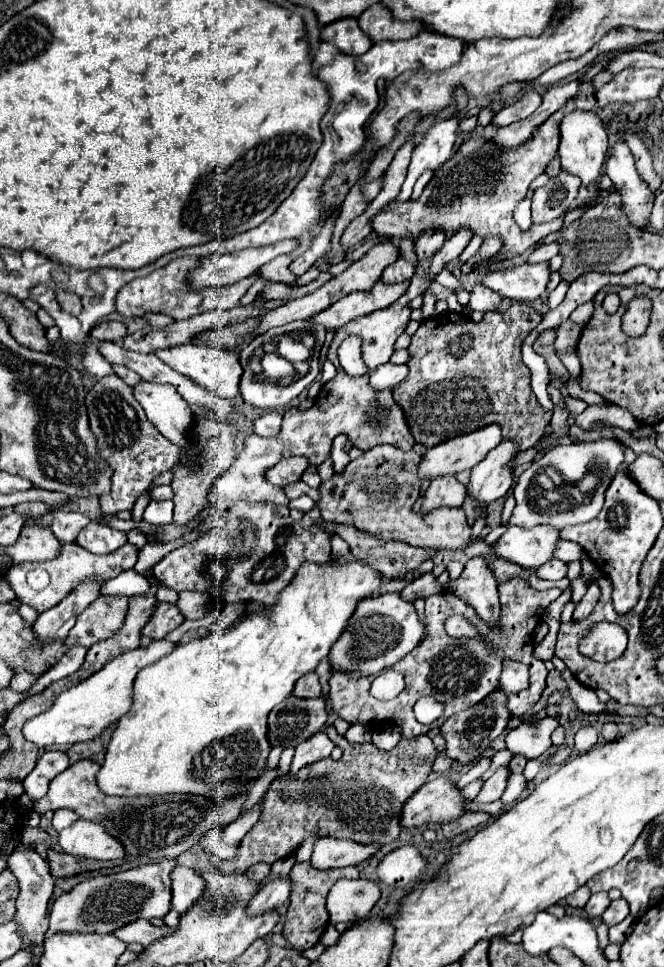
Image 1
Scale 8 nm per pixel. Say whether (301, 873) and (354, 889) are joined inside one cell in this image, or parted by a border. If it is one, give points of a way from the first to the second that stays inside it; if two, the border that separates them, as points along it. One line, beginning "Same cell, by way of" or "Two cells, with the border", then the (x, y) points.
Two cells, with the border (329, 923), (329, 914), (326, 910), (327, 893), (338, 880), (345, 877), (353, 879), (359, 877)

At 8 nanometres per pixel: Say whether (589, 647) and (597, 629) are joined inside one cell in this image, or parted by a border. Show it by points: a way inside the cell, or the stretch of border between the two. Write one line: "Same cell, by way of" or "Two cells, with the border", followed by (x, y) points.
Same cell, by way of (593, 638)

